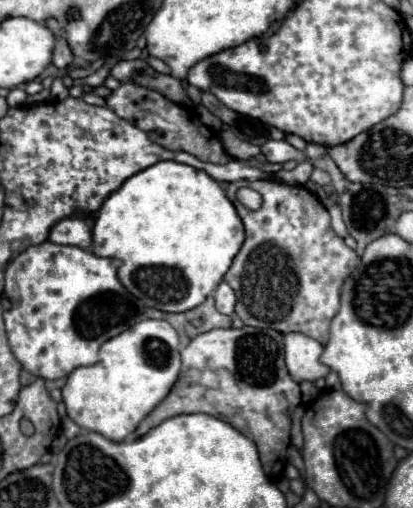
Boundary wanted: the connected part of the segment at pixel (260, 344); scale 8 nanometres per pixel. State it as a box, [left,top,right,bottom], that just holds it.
[135,327,301,479]

